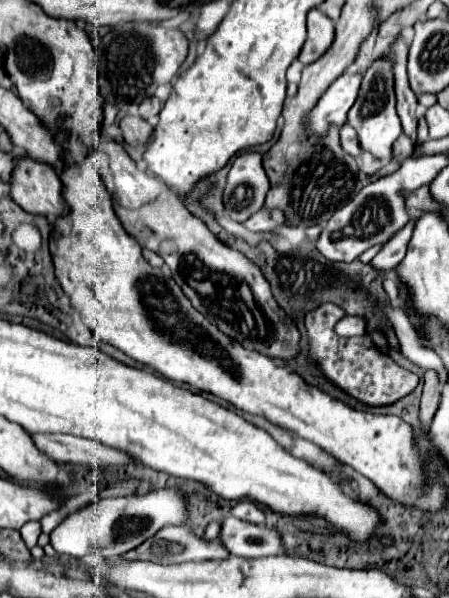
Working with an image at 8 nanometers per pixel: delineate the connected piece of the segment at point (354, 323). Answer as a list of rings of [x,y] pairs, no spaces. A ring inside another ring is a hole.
[[[345,316],[335,326],[335,332],[341,337],[360,336],[366,332],[366,324],[363,317]]]

